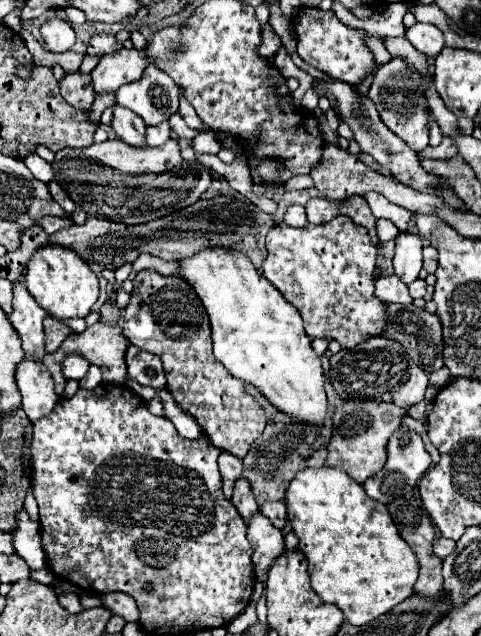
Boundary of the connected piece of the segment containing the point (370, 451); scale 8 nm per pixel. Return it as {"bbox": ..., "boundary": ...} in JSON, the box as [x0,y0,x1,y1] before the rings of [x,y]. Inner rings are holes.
{"bbox":[326,399,433,484],"boundary":[[[424,399],[418,406],[410,410],[400,410],[394,404],[376,402],[376,400],[360,400],[360,402],[346,402],[344,408],[338,408],[334,412],[334,432],[332,442],[328,446],[328,458],[326,466],[342,468],[352,480],[358,484],[364,484],[364,480],[372,474],[376,474],[388,458],[388,440],[396,432],[402,417],[410,416],[414,419],[426,419],[432,412],[433,401]]]}

